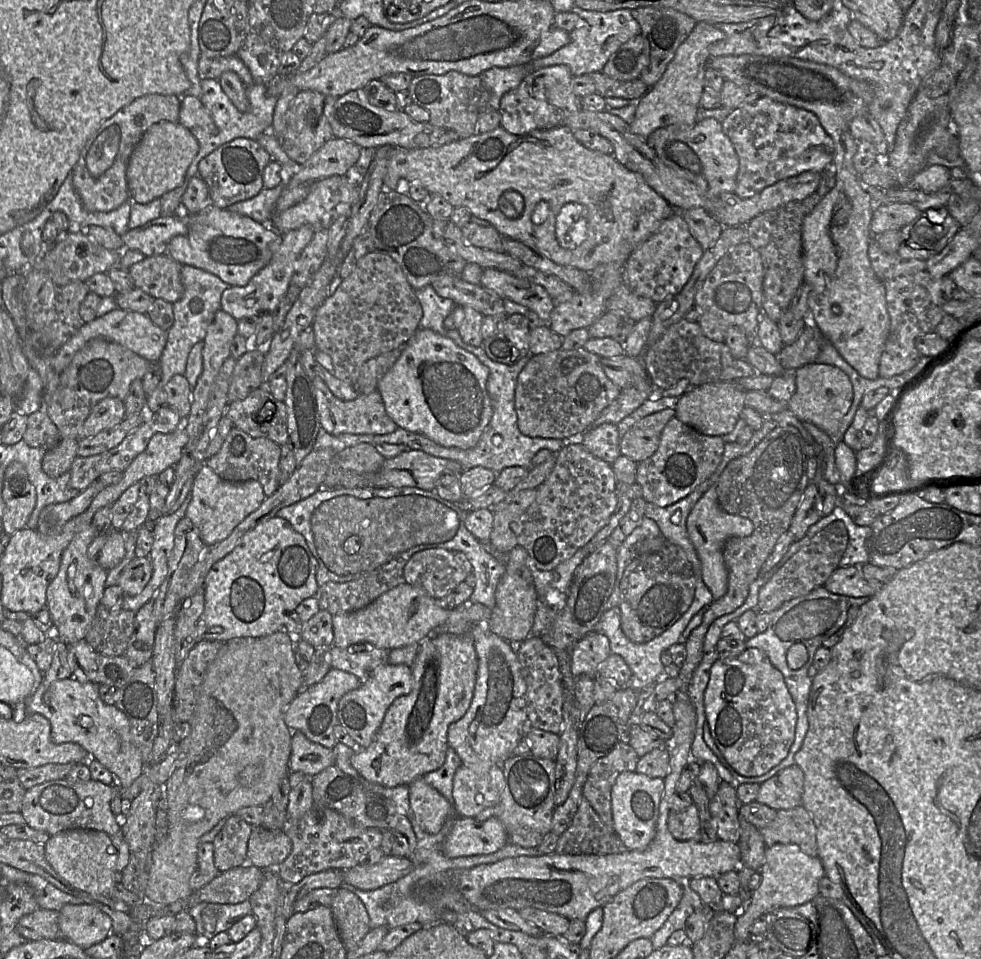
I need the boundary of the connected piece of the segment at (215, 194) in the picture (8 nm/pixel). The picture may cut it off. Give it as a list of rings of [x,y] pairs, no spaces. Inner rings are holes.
[[[237,138],[204,157],[198,164],[198,175],[208,186],[210,202],[226,209],[255,197],[264,188],[264,169],[271,161],[271,156],[257,140]]]

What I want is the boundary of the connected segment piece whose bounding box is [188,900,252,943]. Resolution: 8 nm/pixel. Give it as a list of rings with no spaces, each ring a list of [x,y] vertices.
[[[249,900],[237,904],[202,902],[192,906],[188,912],[196,922],[199,943],[208,943],[221,932],[227,932],[236,922],[252,914]]]

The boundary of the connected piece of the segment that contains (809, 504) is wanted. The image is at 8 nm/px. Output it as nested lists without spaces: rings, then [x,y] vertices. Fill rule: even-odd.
[[[810,482],[806,487],[802,499],[797,507],[795,515],[792,519],[789,531],[794,535],[794,541],[802,539],[809,527],[815,524],[822,517],[822,500],[815,483]]]

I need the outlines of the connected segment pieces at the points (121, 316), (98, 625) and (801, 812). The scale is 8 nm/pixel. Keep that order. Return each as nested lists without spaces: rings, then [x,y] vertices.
[[[117,308],[103,316],[96,317],[84,325],[73,335],[51,358],[54,371],[61,374],[71,363],[74,356],[84,345],[96,338],[116,342],[149,362],[159,361],[167,342],[167,331],[155,325],[151,319],[143,313],[132,312]]]
[[[99,603],[86,642],[104,656],[123,656],[135,631],[135,615],[134,611],[110,610]]]
[[[802,806],[777,810],[775,819],[758,830],[766,847],[778,843],[796,844],[808,856],[818,856],[816,827],[811,815]]]

